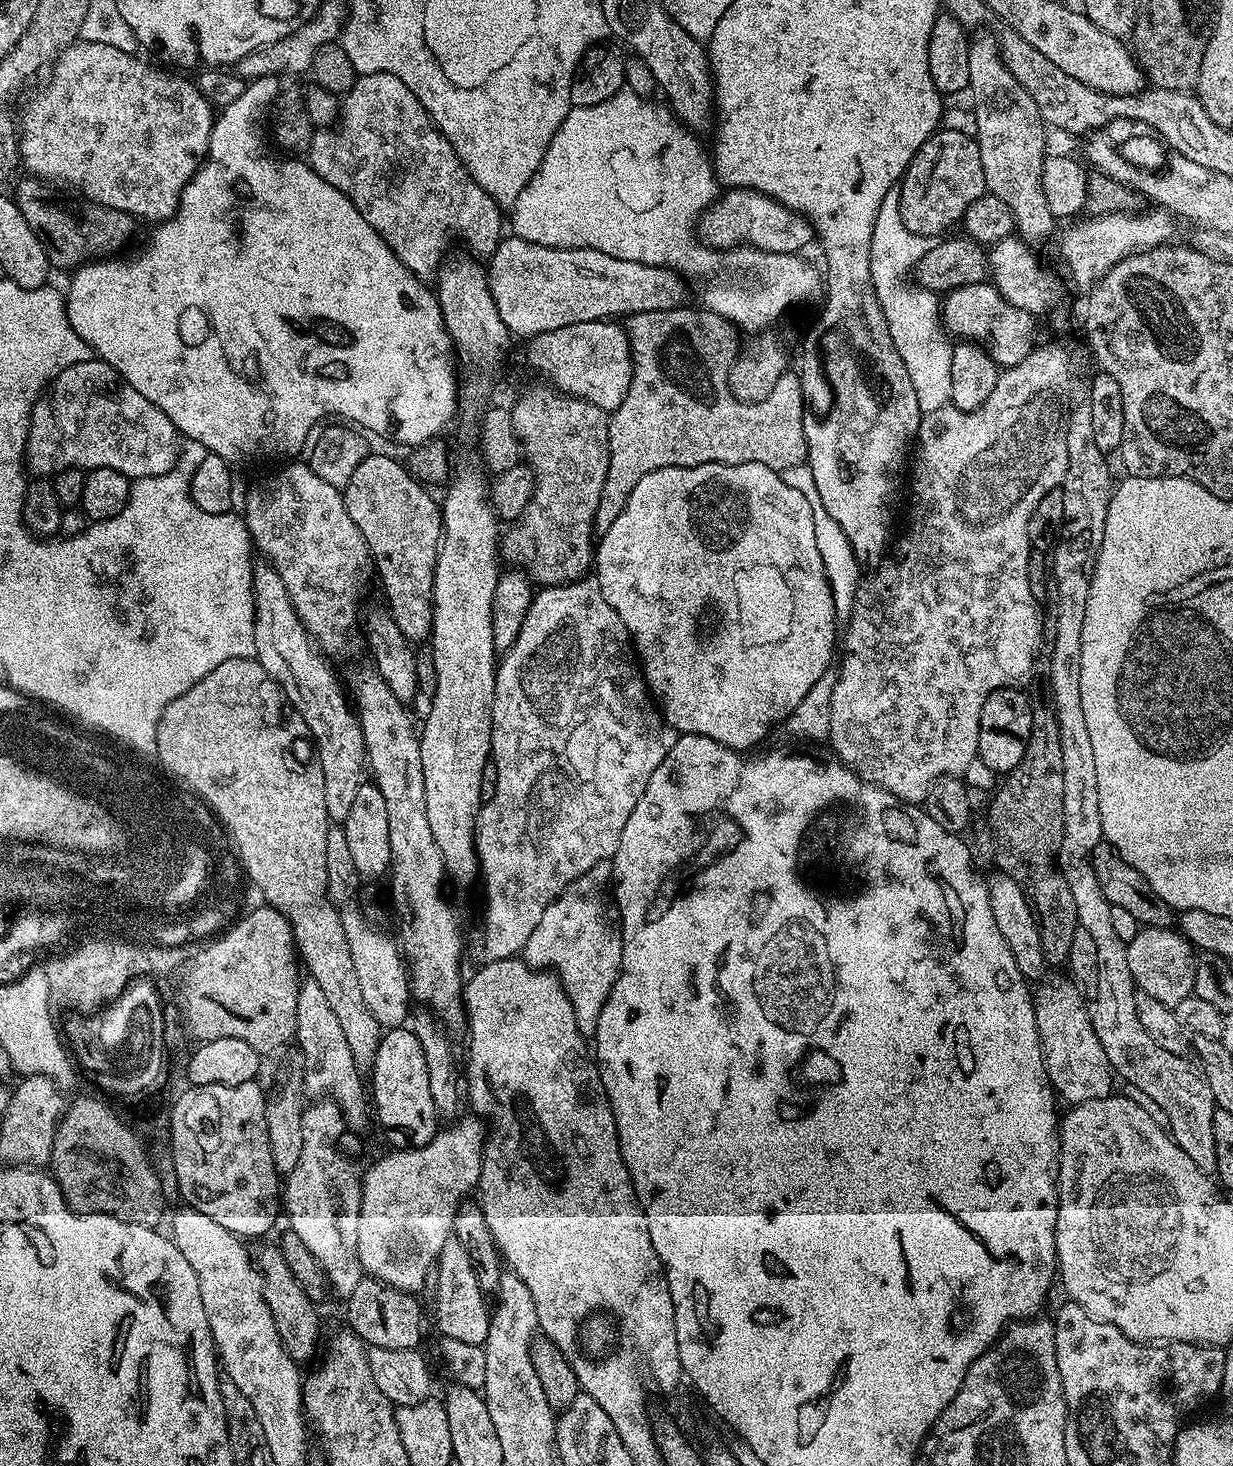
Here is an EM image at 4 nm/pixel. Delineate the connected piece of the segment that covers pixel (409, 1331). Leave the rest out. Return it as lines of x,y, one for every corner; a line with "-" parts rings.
364,1278
346,1299
347,1327
355,1332
365,1345
382,1350
410,1350
419,1345
420,1304
411,1292
403,1292
381,1280

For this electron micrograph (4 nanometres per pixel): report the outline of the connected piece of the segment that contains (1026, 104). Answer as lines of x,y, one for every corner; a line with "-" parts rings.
976,30
971,33
970,46
970,82
967,91
972,92
972,112
976,115
976,132
974,139
982,154
982,174
986,174
986,189
994,198
1002,198
1006,206
1014,214
1016,232
1021,240
1037,242
1044,240
1058,224
1057,217
1050,214
1050,206
1046,206
1046,194
1042,194
1042,166
1046,149
1044,149
1044,132
1046,125
1040,116
1038,106
1034,106
1034,98
1026,94
1026,90
1014,78
1006,66
1000,53
1000,42
988,30

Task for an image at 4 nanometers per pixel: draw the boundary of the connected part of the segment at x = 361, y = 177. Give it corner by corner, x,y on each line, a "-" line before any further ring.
385,72
357,75
352,89
343,93
338,127
328,126
313,131
306,163
314,169
318,178
326,178
330,186
342,190
342,194
346,194
346,198
358,206
358,214
362,214
366,222
378,230
402,266
409,268
418,277
432,278
437,275
446,256
444,247
451,236
461,236
469,248
465,249
476,258
491,258
500,245
500,231
506,228
505,217
504,220
500,217
501,205
490,198
490,194
486,194
478,182
474,182
458,158
456,149
437,130
414,90
410,90
410,86
406,86
400,76

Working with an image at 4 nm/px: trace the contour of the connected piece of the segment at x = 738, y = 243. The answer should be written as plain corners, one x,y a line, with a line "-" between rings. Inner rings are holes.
728,188
727,191
717,199
715,204
700,215
700,223
696,226
696,234
701,244
705,244
713,250
735,250
745,246
758,249
759,252
770,254
790,254
795,256
803,253
808,243
813,243
814,233
812,224
802,214
790,210
782,202
770,198
753,188

